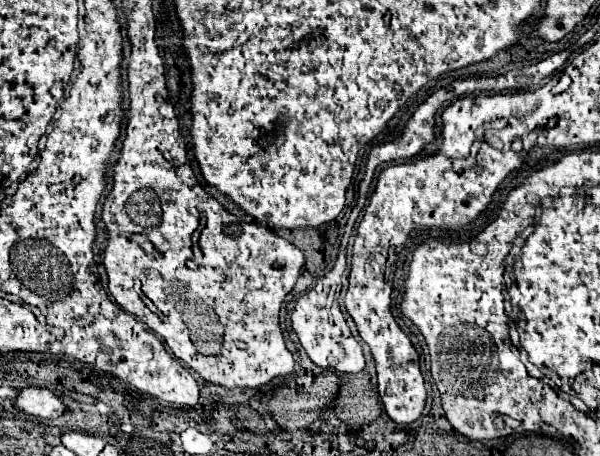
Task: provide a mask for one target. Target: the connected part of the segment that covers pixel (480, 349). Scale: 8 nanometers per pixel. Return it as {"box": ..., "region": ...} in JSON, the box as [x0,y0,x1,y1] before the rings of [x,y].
{"box":[402,232,558,440],"region":[[[481,232],[472,242],[462,244],[426,240],[414,250],[410,274],[406,280],[402,314],[408,316],[426,338],[432,360],[430,372],[440,390],[446,418],[454,430],[472,440],[500,438],[516,432],[536,432],[550,436],[552,396],[558,394],[554,388],[526,372],[520,360],[520,352],[508,336],[508,314],[504,308],[506,271],[506,250],[498,252],[498,248],[488,248],[488,238],[484,238],[484,232]]]}

